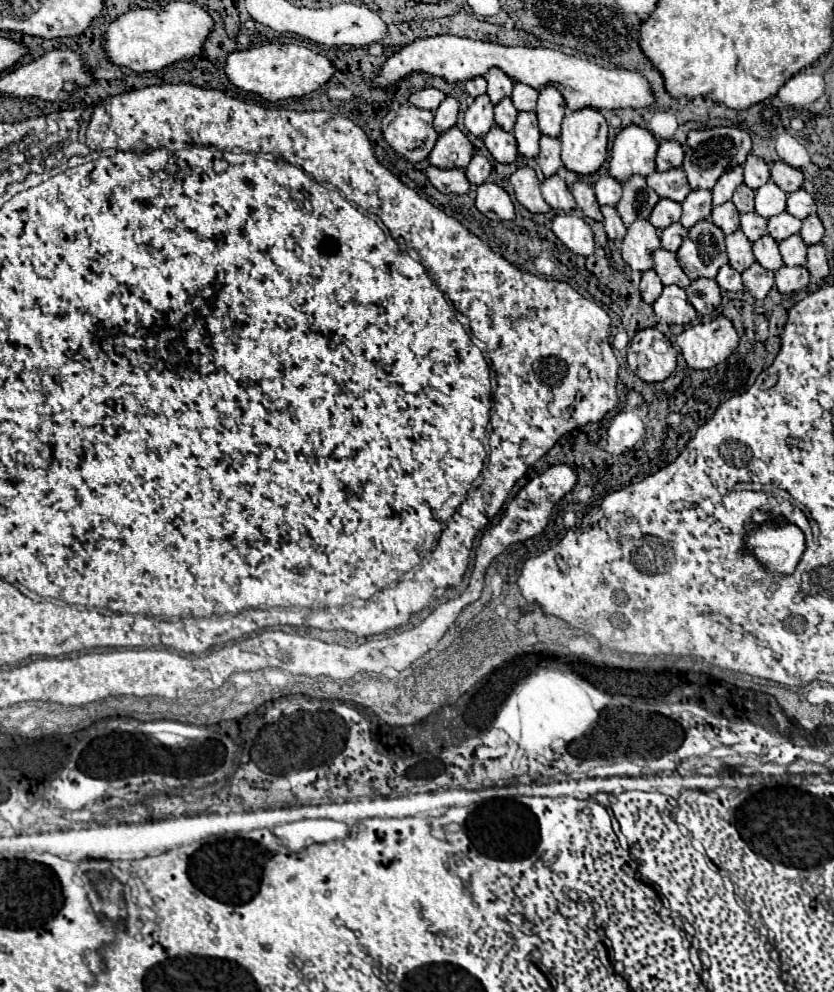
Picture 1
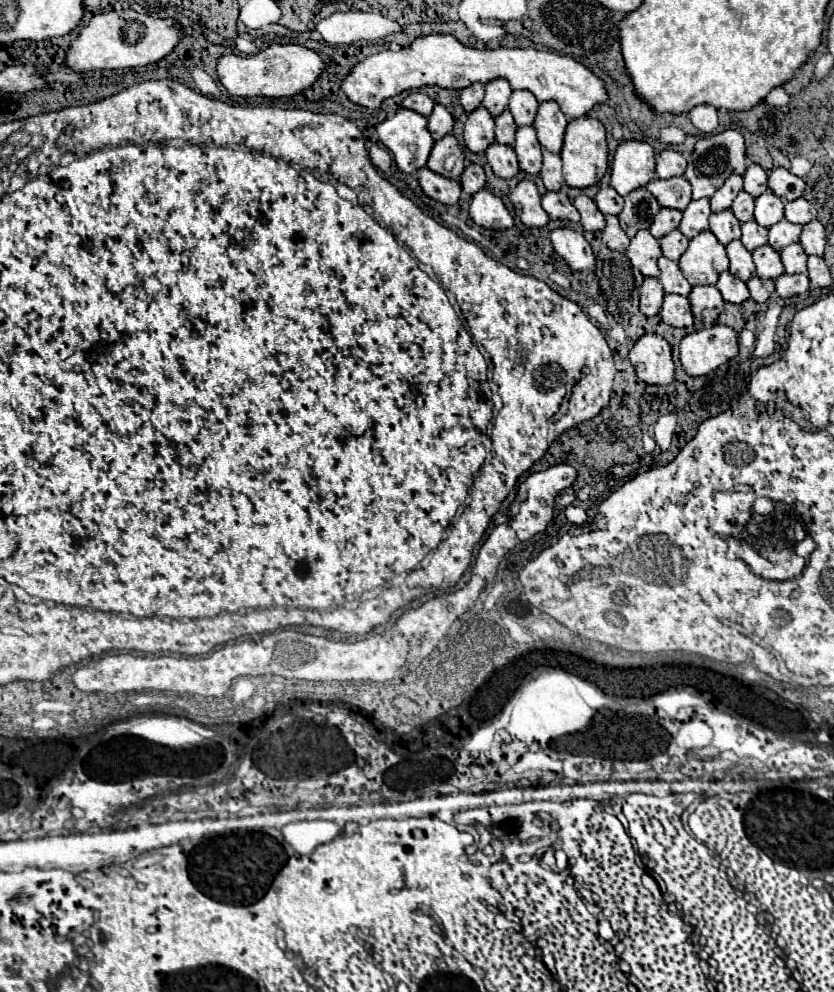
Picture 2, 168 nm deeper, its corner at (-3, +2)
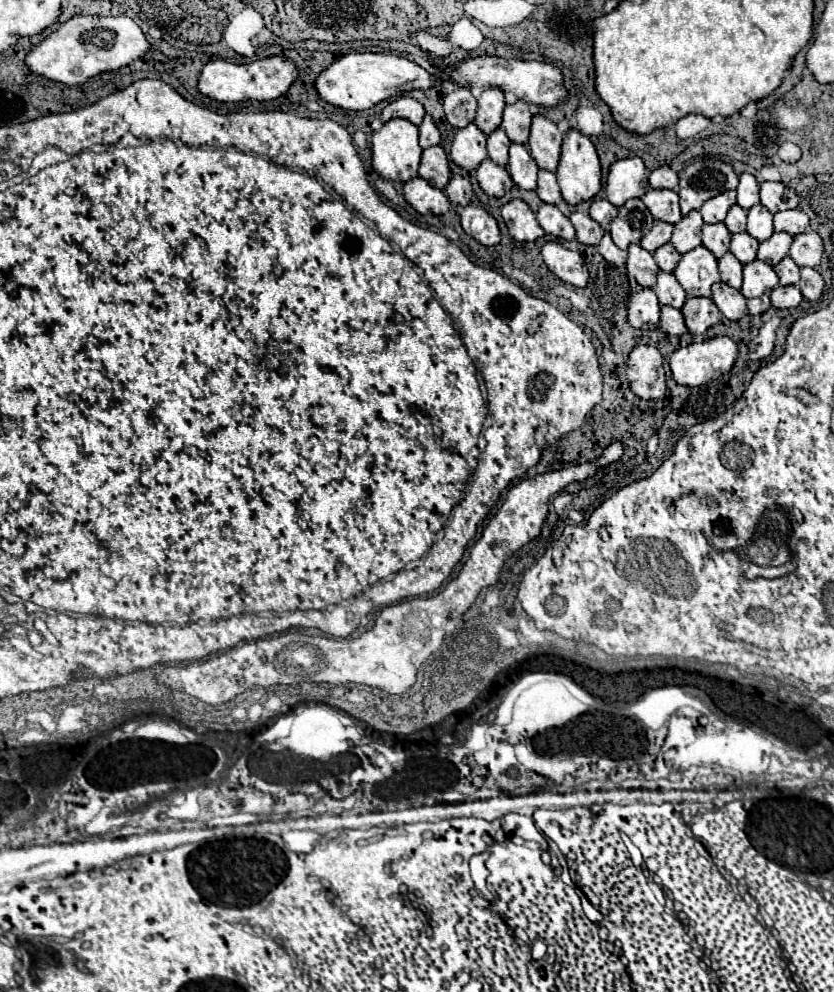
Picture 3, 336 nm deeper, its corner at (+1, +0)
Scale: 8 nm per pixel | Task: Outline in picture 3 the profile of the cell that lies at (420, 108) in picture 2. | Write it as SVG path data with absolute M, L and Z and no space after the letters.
M397 97L381 113L383 121L389 121L391 117L401 117L401 119L407 119L407 121L411 121L415 125L421 125L421 121L425 117L425 109L413 97Z

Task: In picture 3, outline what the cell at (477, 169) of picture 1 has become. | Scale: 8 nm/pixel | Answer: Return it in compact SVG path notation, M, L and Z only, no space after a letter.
M455 175L445 189L447 189L447 197L449 197L453 203L457 203L457 205L461 205L461 207L465 207L465 205L471 203L473 185L471 185L471 181L469 181L467 177Z

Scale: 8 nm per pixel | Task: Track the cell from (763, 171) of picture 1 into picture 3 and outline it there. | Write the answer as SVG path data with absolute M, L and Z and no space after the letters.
M743 173L737 185L737 205L743 209L751 209L759 203L759 183L751 173Z

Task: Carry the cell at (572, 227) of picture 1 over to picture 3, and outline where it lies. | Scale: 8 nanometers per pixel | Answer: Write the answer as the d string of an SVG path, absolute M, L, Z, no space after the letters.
M547 241L541 249L543 261L549 267L549 271L559 277L565 283L571 283L575 287L585 287L589 281L589 271L585 267L583 255L579 251L573 251L557 241Z

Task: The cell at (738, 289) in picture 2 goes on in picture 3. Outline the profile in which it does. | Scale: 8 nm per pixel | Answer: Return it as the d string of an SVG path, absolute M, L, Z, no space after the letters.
M715 283L713 285L713 295L711 299L715 301L715 305L719 307L719 311L731 319L731 321L737 321L741 319L745 313L747 313L747 305L745 305L745 297L741 291L725 285L725 283Z

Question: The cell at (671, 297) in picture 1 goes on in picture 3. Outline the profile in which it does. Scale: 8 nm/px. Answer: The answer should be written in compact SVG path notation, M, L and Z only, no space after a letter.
M663 305L663 307L661 307L659 327L661 327L667 335L677 335L677 337L679 337L679 335L687 333L687 325L685 325L685 319L683 319L681 309L675 309L675 307L669 307L669 305Z

